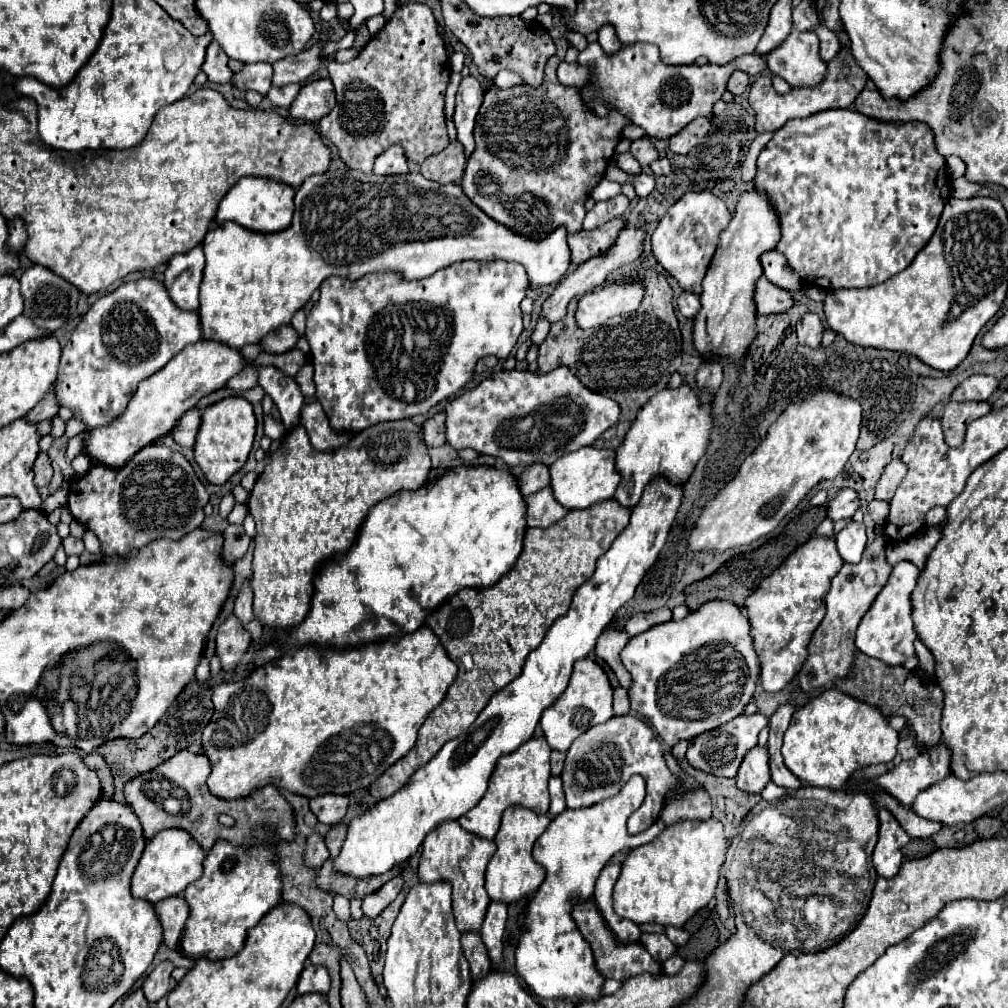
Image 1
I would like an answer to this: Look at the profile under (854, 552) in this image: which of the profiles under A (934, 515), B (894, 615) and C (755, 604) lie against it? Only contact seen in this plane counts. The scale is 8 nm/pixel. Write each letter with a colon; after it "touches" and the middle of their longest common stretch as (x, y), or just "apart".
A: apart
B: apart
C: touches (838, 550)

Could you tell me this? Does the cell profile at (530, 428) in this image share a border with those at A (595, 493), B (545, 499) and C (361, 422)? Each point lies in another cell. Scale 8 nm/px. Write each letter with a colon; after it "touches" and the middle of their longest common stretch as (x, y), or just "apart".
A: touches (569, 452)
B: apart
C: touches (454, 396)

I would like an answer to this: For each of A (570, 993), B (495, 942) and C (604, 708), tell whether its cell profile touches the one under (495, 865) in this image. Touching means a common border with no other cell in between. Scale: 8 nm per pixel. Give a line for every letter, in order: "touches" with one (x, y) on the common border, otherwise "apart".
A: touches (533, 855)
B: touches (499, 900)
C: apart

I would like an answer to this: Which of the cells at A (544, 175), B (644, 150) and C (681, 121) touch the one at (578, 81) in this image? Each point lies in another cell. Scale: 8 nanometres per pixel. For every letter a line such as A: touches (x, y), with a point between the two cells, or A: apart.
A: touches (561, 82)
B: apart
C: touches (588, 68)

